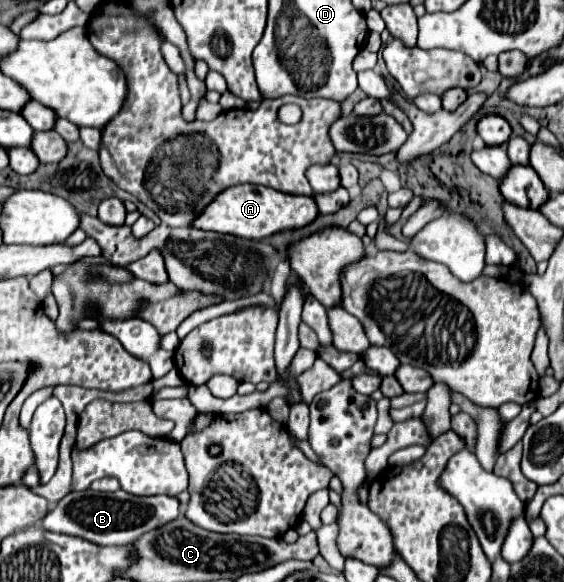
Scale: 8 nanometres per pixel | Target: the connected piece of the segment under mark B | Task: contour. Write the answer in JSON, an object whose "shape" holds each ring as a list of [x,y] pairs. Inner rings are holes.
{"shape":[[[123,490],[117,492],[69,492],[57,506],[43,518],[43,528],[91,540],[101,546],[133,544],[145,532],[151,532],[179,516],[179,500],[173,496],[133,496]]]}

